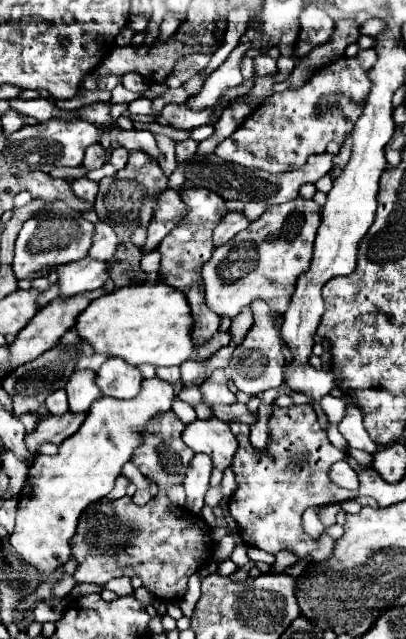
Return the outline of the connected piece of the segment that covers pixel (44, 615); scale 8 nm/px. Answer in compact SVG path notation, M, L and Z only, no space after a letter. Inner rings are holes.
M38 602L32 612L34 612L34 620L38 622L58 622L62 618L62 614L54 612L54 608L48 606L46 602Z

